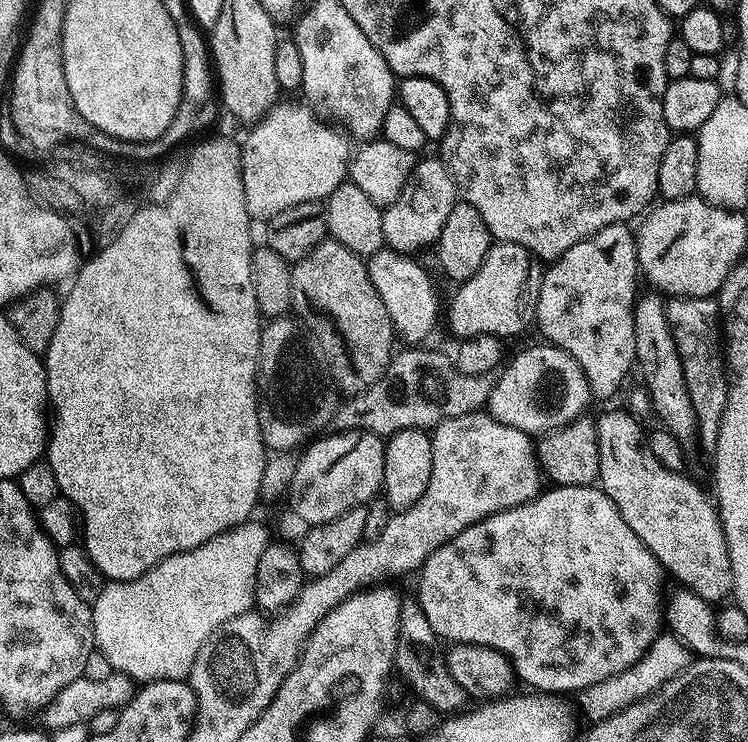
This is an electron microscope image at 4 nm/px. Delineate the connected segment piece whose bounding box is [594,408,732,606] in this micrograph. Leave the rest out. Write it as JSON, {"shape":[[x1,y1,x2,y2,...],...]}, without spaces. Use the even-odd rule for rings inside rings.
{"shape":[[612,408,609,412,604,412,600,417,595,417,594,423,596,425,596,437,598,438,598,466,600,467,600,474,598,477,598,487,608,495,614,502,614,506,618,506,618,510,622,514,622,518,626,522,626,526,630,526,630,530,634,530,634,534,638,534,638,538,642,538,642,542,654,554,654,558,658,561,661,568,669,577,672,576,680,583,687,591,694,593,698,598,708,601,709,605,716,606,721,602,719,600,729,599,732,592,732,571,730,570,730,558,728,557,728,547,726,546,726,538,724,537,724,527,720,525,719,511,708,496,695,484,694,481,688,477,684,472,675,472,674,470,666,470,666,466,662,466,662,462,658,462,658,458,654,458,652,451,648,449,646,443,646,432,640,429,640,424,628,412,623,412,620,408]]}

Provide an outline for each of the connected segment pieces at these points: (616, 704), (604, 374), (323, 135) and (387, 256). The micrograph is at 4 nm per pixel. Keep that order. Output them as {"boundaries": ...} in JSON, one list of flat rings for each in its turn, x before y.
{"boundaries":[[[667,630,661,631,660,635,656,637,656,641,646,650,646,654,642,658,638,658,638,662,634,662,634,666,622,670,622,674,614,674,610,678,606,678,606,682,594,682,594,686,590,689,591,719,593,721,605,720,626,710,626,706,652,696,662,685,670,682,682,670,686,670,693,659,694,653,681,640]],[[627,223,611,224,598,230,590,238,570,246,566,254,551,261,543,269,540,277,540,293,536,303,535,327,545,341,556,348,566,350,574,362,584,372,588,380,588,390,593,397,608,400,624,384,628,371,633,371,636,364,634,346,635,306,638,299,636,292,638,269,636,267,636,242,634,232]],[[300,103,301,105,283,104,273,108,259,124,249,131,252,133,242,140,240,150,242,186,246,190,246,210,253,221,271,222,278,214,296,208,299,204,327,201,328,196,336,187,345,183,348,174,349,141,335,127,329,126,303,103]],[[382,247,367,257,368,274,374,290,378,290,378,298,382,298,382,306,386,306,386,314,390,314,392,326,397,337,400,336,409,345,416,346,432,332,436,324,436,314,441,313,436,302,436,290,428,278,423,266,411,255,396,252,393,248]]]}

